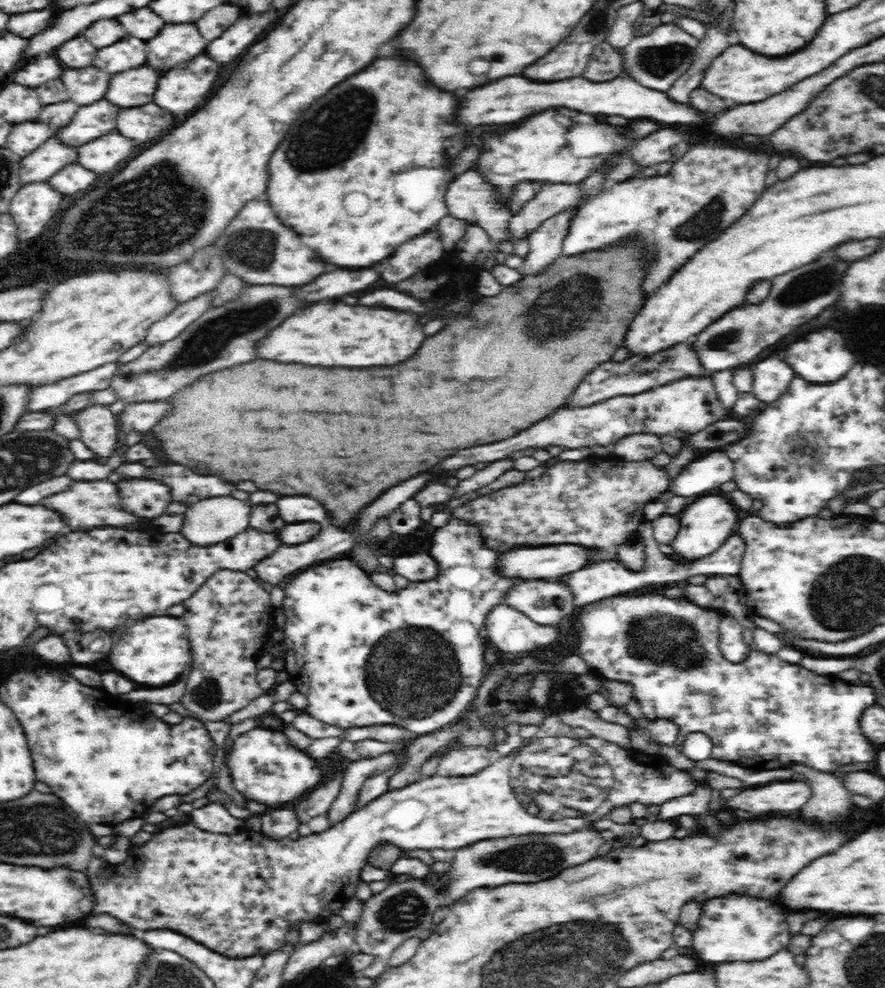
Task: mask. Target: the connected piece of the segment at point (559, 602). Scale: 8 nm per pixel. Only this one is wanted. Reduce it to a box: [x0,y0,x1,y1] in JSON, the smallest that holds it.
[503,580,572,627]

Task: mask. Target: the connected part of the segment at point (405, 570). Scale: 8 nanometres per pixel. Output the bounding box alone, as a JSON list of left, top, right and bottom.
[393,554,440,582]

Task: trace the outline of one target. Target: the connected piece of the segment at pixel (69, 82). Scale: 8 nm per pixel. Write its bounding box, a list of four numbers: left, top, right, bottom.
[62,68,110,106]

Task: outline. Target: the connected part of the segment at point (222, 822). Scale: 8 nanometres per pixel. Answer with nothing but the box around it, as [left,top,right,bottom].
[192,802,244,833]

